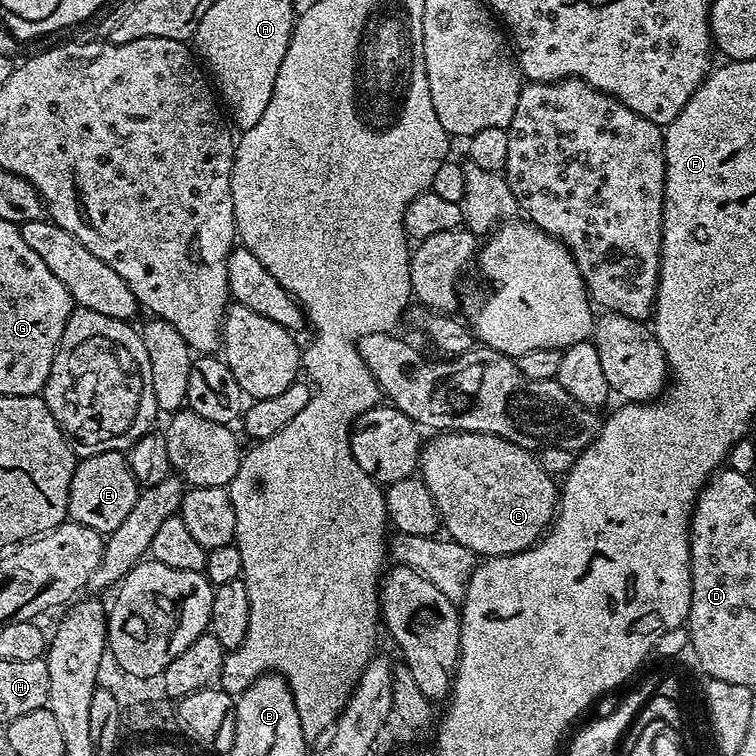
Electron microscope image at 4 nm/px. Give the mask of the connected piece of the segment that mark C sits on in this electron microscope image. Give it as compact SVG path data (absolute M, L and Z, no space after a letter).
M437 431L433 436L429 444L427 441L421 447L418 475L430 490L430 498L440 511L443 531L448 531L445 533L451 539L477 557L487 558L524 552L548 531L558 507L558 484L529 449L494 434Z

